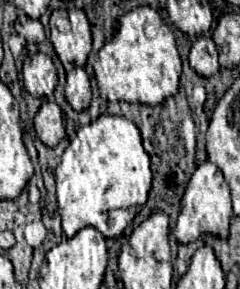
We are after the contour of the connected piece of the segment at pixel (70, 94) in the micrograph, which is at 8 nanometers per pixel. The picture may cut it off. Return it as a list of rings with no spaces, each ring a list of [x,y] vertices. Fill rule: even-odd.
[[[74,68],[68,78],[66,78],[66,86],[64,86],[64,94],[66,100],[70,102],[70,106],[76,112],[82,112],[90,106],[92,100],[92,90],[90,90],[90,78],[84,72],[84,68]]]

